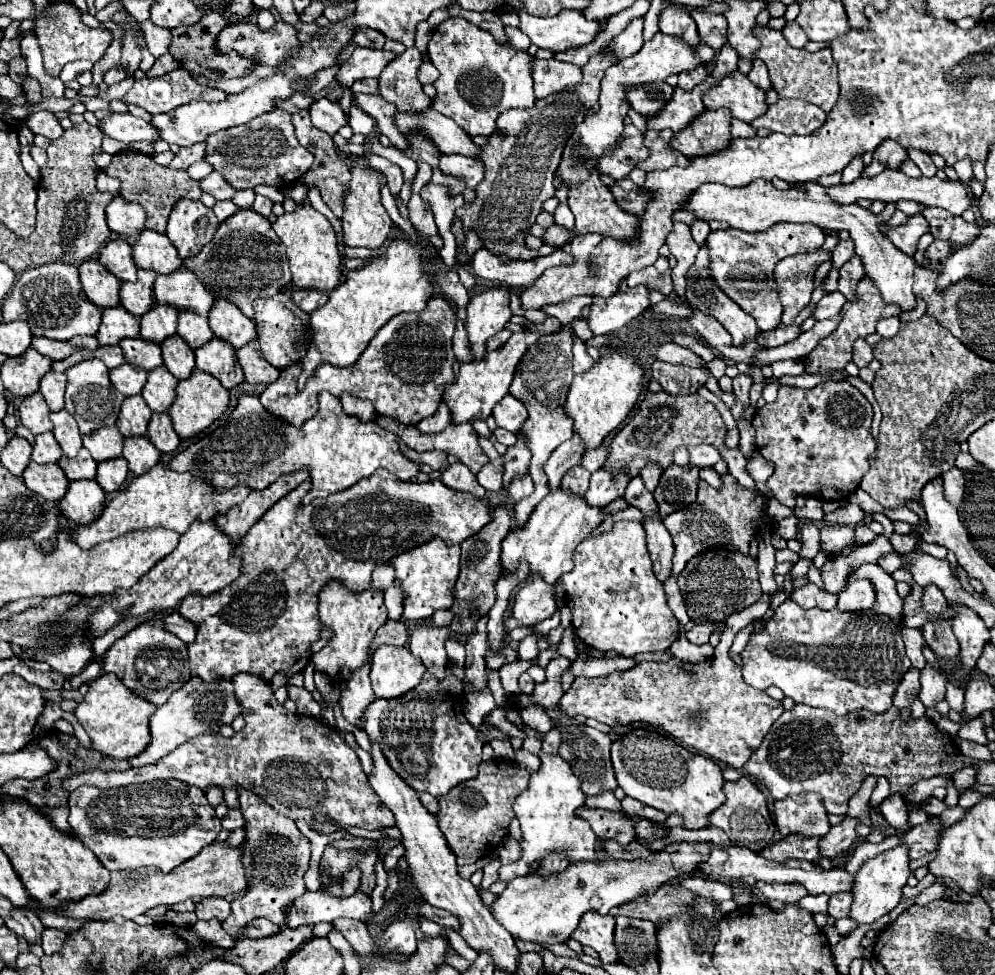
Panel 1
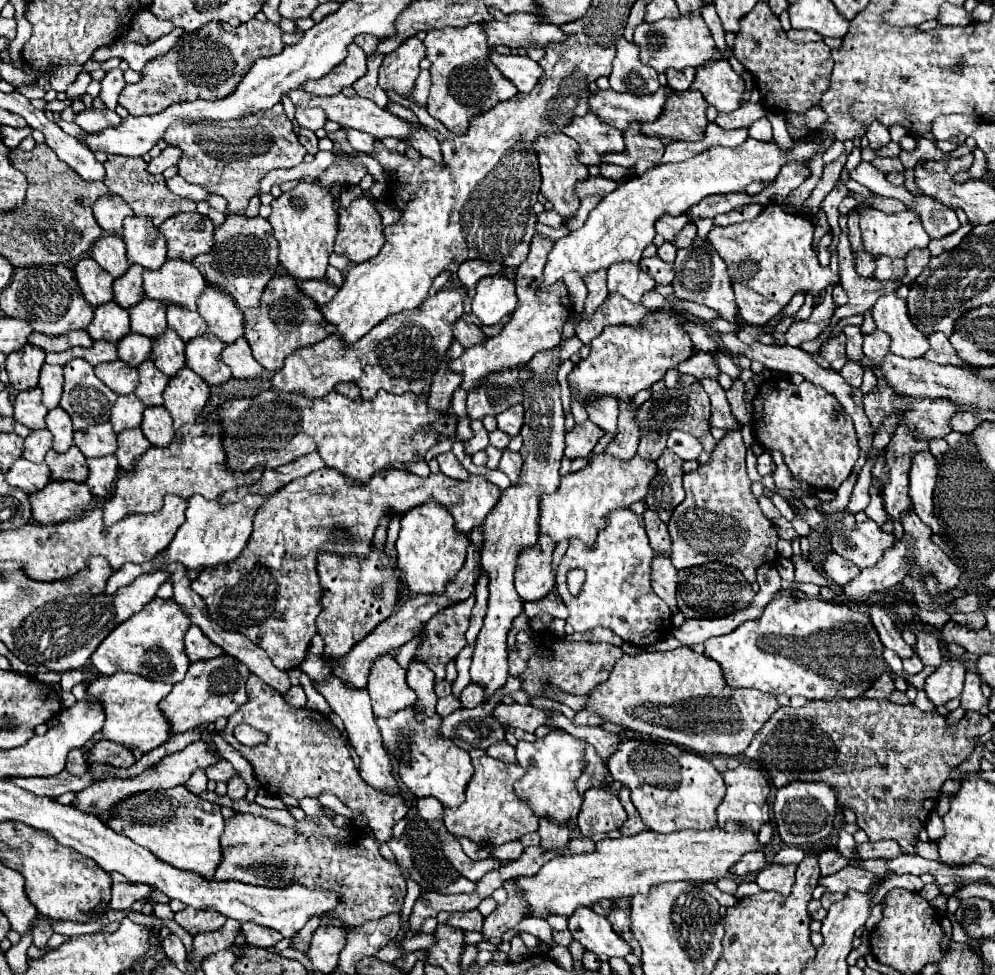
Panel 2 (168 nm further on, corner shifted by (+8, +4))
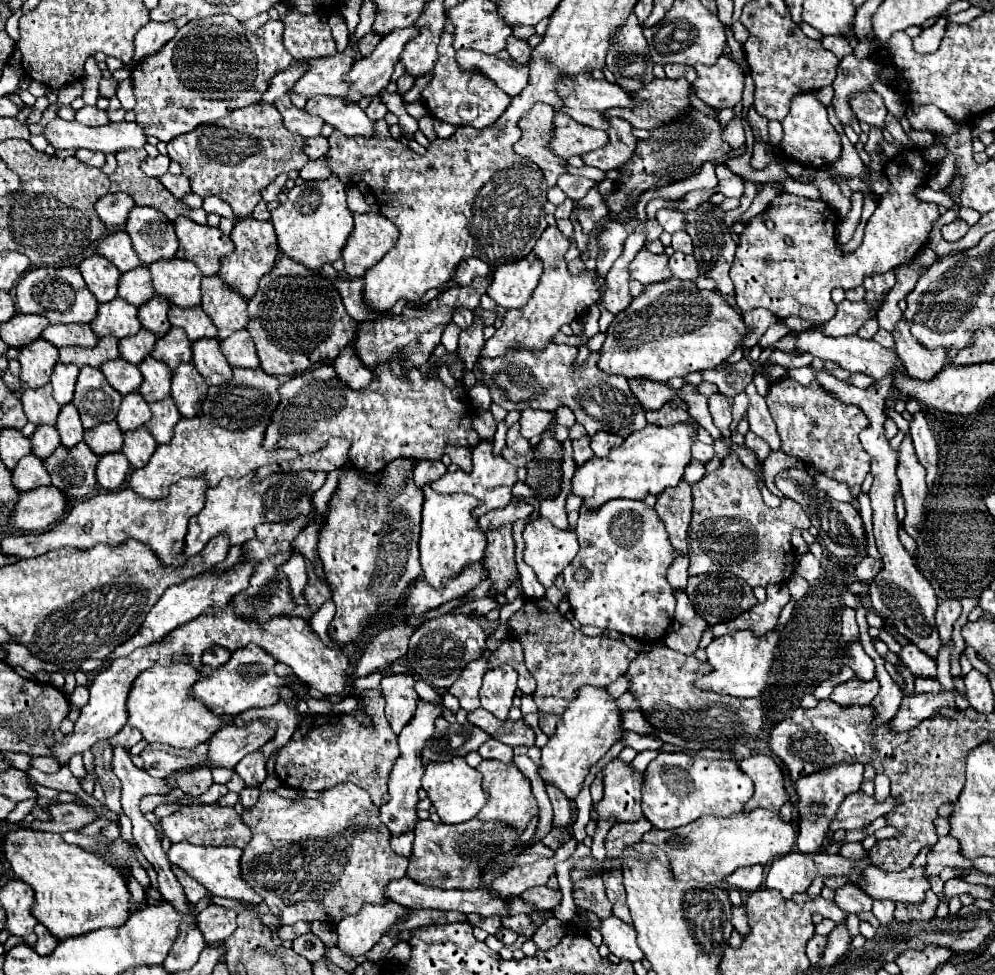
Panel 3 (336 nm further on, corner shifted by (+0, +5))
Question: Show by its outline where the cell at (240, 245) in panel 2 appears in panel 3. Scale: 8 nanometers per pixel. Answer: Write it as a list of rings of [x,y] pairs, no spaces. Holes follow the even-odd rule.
[[[247,216],[241,222],[235,224],[235,228],[231,232],[231,240],[235,242],[235,252],[221,260],[221,270],[219,270],[217,276],[225,284],[235,288],[239,294],[243,294],[245,298],[251,298],[257,290],[259,280],[269,272],[269,268],[273,268],[273,264],[277,260],[277,254],[279,254],[273,224],[271,222],[257,222],[255,218]]]

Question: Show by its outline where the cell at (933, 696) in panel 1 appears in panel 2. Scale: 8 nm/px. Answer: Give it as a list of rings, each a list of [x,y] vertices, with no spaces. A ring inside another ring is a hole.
[[[925,633],[917,637],[917,655],[925,667],[939,667],[943,657],[939,649],[939,639],[933,633]]]

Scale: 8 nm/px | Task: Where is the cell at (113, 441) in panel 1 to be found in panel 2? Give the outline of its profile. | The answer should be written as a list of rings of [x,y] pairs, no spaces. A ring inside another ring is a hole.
[[[99,423],[91,425],[85,431],[77,431],[73,441],[85,457],[103,457],[115,453],[117,449],[117,439],[111,429],[111,423]]]

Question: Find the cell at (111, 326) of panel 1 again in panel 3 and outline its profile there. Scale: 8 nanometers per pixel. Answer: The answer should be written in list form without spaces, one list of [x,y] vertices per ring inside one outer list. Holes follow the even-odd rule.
[[[121,298],[99,304],[97,318],[91,322],[91,330],[99,338],[115,336],[121,340],[133,336],[137,330],[141,330],[141,324],[137,320],[137,308]]]

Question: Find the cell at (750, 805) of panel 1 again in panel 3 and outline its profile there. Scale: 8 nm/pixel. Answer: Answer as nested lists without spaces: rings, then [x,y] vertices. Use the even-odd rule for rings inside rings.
[[[751,754],[749,758],[739,762],[739,768],[755,784],[755,794],[745,804],[745,810],[755,810],[755,808],[779,810],[789,800],[785,790],[783,770],[775,762],[775,758],[763,754]]]

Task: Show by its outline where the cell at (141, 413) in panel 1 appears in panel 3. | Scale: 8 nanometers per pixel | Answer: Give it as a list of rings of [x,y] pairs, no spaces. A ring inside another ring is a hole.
[[[129,392],[127,396],[123,396],[121,410],[117,414],[117,424],[121,426],[123,432],[143,426],[149,418],[151,418],[149,404],[143,400],[139,392]]]

